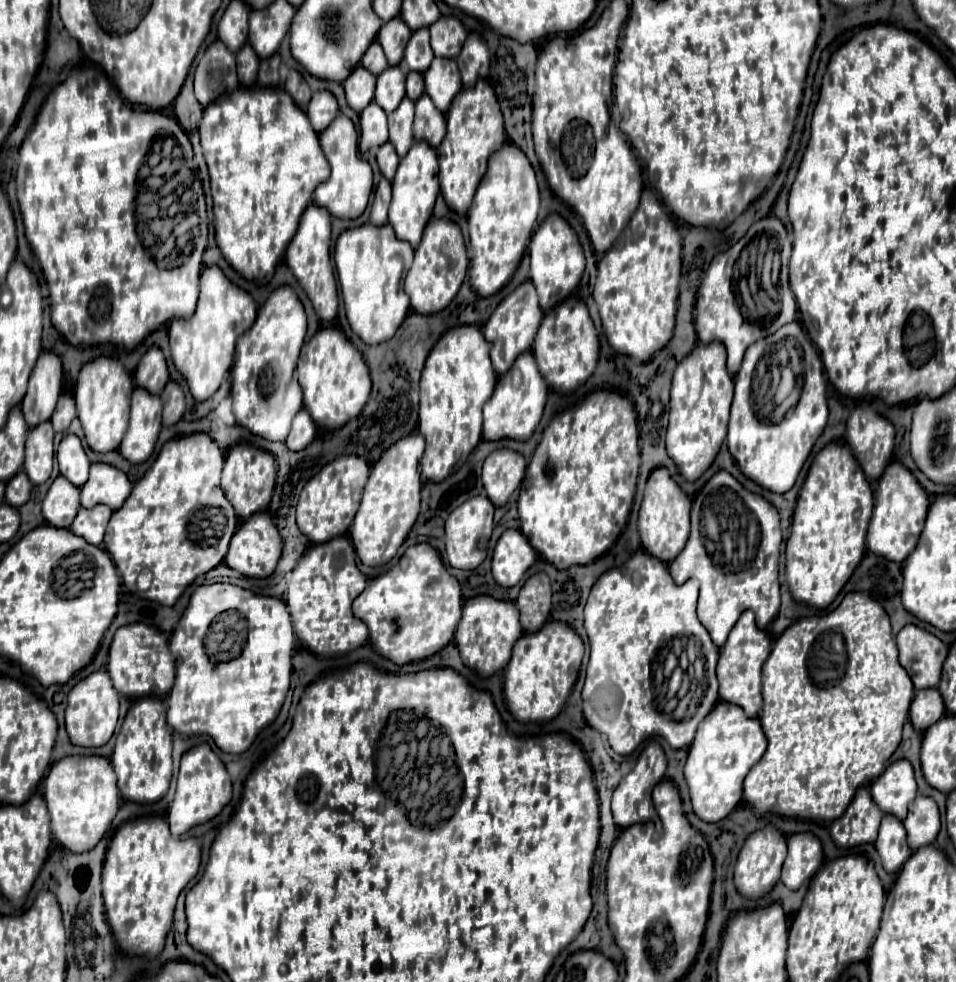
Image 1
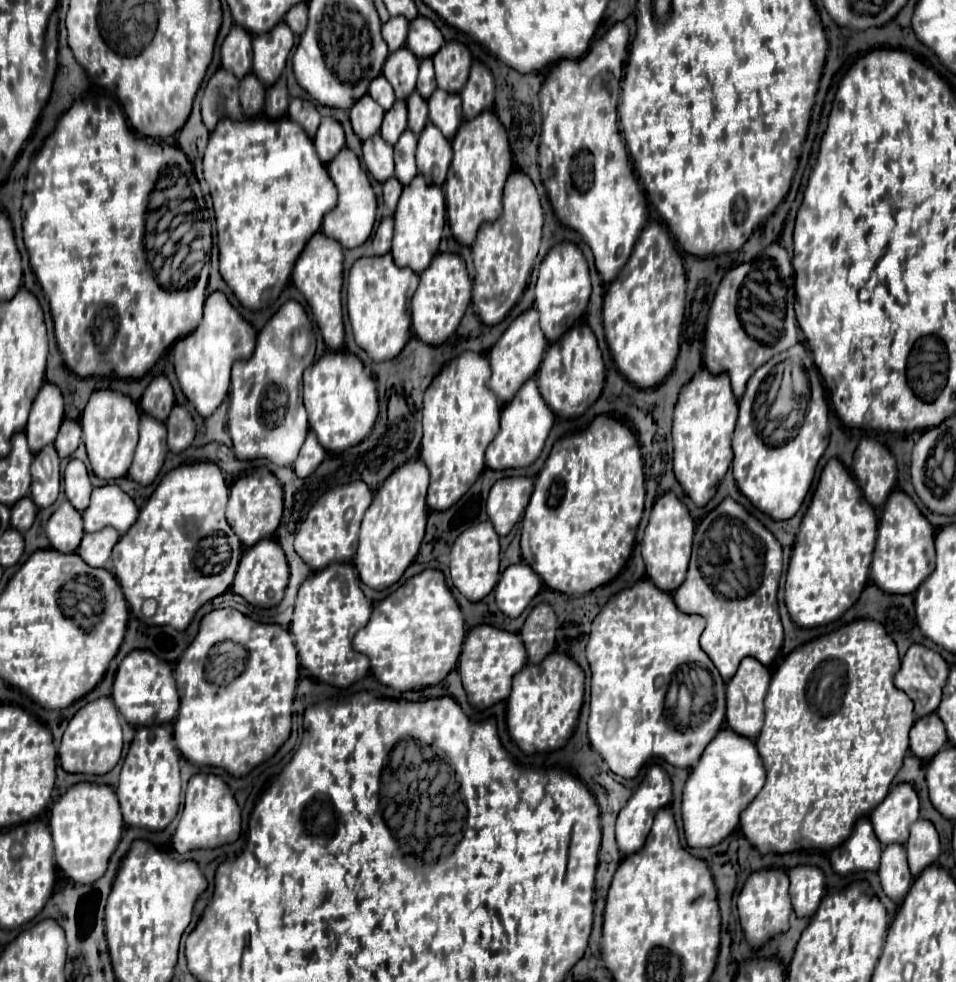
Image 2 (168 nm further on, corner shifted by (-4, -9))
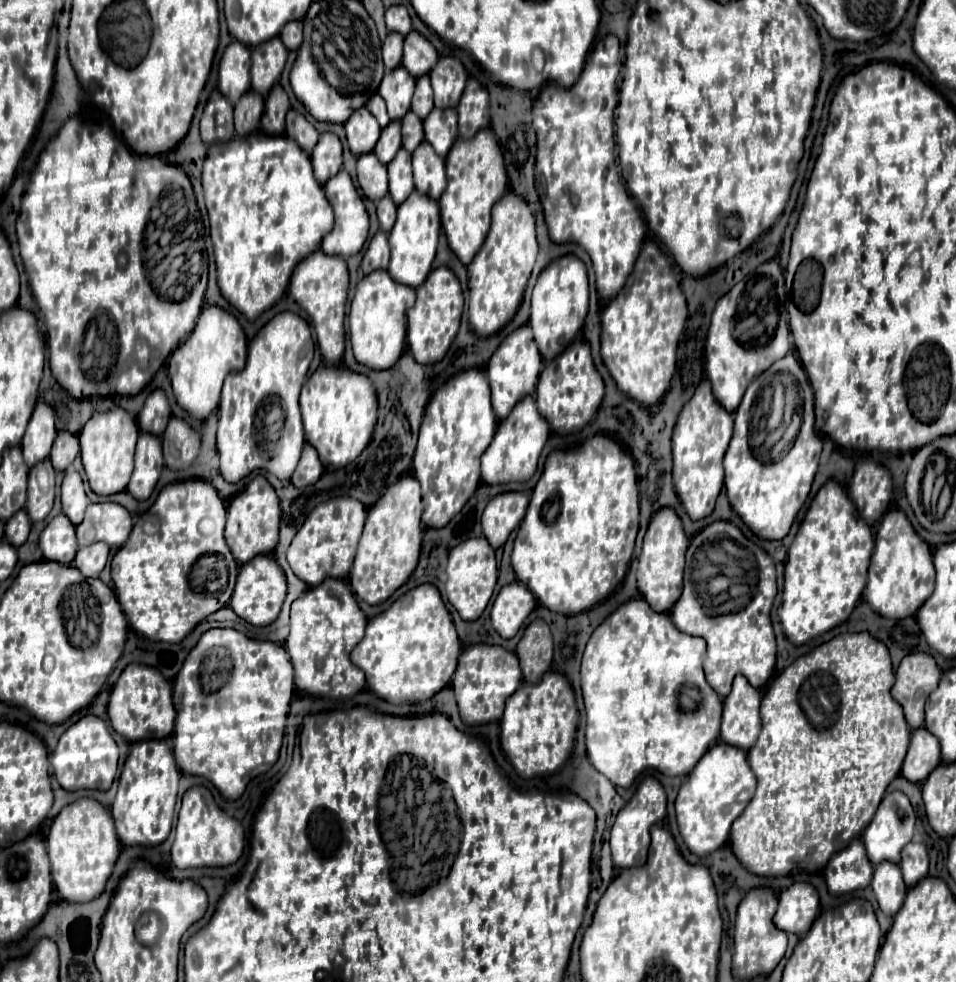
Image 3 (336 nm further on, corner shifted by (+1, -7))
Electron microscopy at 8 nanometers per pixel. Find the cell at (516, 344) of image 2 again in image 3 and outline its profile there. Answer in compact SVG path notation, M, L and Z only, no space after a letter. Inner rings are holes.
M522 325L516 331L512 331L494 351L486 365L486 375L492 389L492 407L498 419L504 419L506 413L524 397L534 393L534 385L538 383L538 373L542 371L542 355L538 353L538 345L530 333L530 325Z

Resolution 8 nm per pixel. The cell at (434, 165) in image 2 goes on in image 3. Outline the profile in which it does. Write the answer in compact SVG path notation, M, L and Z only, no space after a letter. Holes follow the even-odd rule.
M422 141L412 153L412 165L416 189L438 199L446 189L446 161L434 153L428 141Z

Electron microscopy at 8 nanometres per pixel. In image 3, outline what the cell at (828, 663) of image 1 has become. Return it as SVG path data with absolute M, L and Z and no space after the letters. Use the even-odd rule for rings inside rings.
M866 631L838 635L832 641L816 647L810 655L804 655L802 659L798 657L790 667L786 667L778 677L774 677L772 685L762 697L762 707L760 707L762 733L758 741L754 743L754 747L748 751L748 761L750 761L752 771L756 773L758 789L752 801L748 803L748 807L742 811L742 815L732 823L732 831L730 831L730 847L748 871L756 875L772 877L772 875L788 875L796 867L802 867L802 869L814 867L814 865L824 867L832 853L842 851L854 837L862 835L862 829L872 821L888 783L900 773L900 767L902 767L902 761L908 749L908 741L910 741L910 729L904 719L902 707L890 695L892 683L894 683L894 669L892 669L892 661L890 661L890 653L886 645Z

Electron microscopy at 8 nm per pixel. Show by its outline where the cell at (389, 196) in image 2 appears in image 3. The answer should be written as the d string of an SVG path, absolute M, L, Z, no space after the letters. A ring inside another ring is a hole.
M390 195L378 199L376 205L378 205L378 219L380 219L380 225L382 225L384 233L390 233L394 221L396 221L396 205L394 205L394 201L392 201Z

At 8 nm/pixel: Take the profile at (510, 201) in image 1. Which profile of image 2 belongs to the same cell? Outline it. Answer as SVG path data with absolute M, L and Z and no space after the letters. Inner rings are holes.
M515 171L509 175L503 193L503 215L495 223L485 223L471 247L475 279L473 309L485 325L497 325L521 299L539 253L543 230L543 208L531 179Z

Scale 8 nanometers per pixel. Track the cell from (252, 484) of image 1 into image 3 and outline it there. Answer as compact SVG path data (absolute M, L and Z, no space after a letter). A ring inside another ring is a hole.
M256 475L244 491L228 503L228 521L226 521L226 543L234 553L238 563L246 563L260 553L268 553L278 543L278 525L280 525L280 503L274 487L264 475Z

